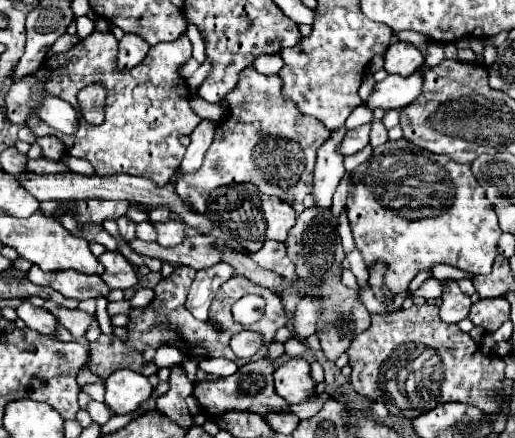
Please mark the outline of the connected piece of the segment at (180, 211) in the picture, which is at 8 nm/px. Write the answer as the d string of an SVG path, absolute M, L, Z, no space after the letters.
M67 172L67 174L25 174L19 176L19 182L23 184L23 188L27 192L31 192L39 202L41 200L135 200L141 202L143 206L149 208L157 208L157 206L165 206L171 208L171 212L175 212L185 224L189 224L191 228L199 230L201 234L207 234L211 228L215 228L215 224L205 216L205 214L197 214L191 208L187 208L181 198L175 194L175 186L173 184L165 184L165 186L155 186L151 180L145 178L137 178L137 176L129 176L129 174L117 174L117 176L85 176L85 174L75 174L75 172Z

